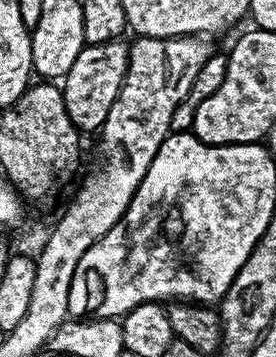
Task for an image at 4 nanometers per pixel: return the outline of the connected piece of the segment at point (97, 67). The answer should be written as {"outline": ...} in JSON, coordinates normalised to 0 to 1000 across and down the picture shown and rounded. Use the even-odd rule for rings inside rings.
{"outline":[[[424,109],[351,126],[308,126],[283,165],[268,165],[268,188],[254,188],[254,199],[225,218],[225,246],[239,311],[279,361],[359,367],[373,356],[457,210],[464,140],[467,118]]]}

